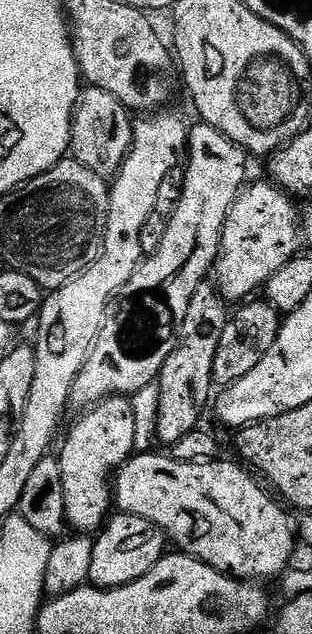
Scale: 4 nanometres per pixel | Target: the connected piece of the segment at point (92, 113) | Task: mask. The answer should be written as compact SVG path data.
M88 86L81 91L76 111L72 113L72 137L68 143L71 159L77 160L86 170L105 178L115 177L128 151L132 149L133 117L114 94Z

